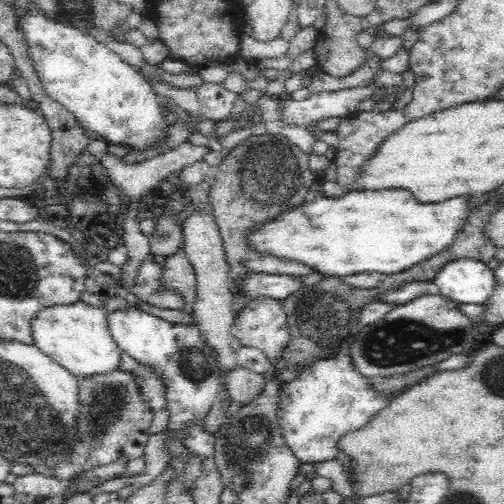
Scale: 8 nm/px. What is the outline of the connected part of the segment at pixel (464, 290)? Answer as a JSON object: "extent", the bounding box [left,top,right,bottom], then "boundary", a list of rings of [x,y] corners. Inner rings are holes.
{"extent":[433,258,496,305],"boundary":[[[460,258],[446,264],[433,279],[434,284],[440,290],[440,295],[452,300],[457,305],[484,304],[494,291],[496,280],[493,270],[486,263],[478,262],[472,258]]]}

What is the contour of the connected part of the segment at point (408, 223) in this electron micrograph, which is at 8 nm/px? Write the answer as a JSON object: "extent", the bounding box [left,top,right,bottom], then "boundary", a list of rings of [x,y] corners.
{"extent":[242,188,468,278],"boundary":[[[316,188],[307,199],[310,202],[302,202],[296,208],[284,210],[278,216],[257,223],[244,230],[242,239],[248,243],[251,257],[264,258],[264,256],[276,256],[280,260],[288,262],[300,262],[324,277],[346,278],[354,274],[386,274],[394,275],[405,272],[408,268],[434,257],[440,250],[444,250],[448,244],[452,244],[454,237],[468,214],[468,198],[449,198],[442,202],[420,204],[404,189],[388,189],[377,191],[352,191],[341,197],[332,198],[321,194]]]}

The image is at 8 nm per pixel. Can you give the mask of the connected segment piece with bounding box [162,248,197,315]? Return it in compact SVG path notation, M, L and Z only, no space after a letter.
M182 248L170 257L166 257L163 266L162 282L166 282L170 289L176 289L186 299L189 305L183 312L192 315L193 304L196 301L197 281L185 250Z

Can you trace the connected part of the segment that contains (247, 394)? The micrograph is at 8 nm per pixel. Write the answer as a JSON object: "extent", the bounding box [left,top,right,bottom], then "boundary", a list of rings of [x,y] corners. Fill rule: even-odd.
{"extent":[226,366,266,405],"boundary":[[[235,366],[226,376],[226,386],[232,401],[238,405],[249,404],[265,389],[266,379],[261,374]]]}

